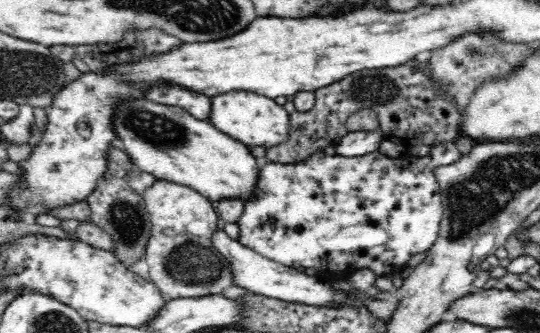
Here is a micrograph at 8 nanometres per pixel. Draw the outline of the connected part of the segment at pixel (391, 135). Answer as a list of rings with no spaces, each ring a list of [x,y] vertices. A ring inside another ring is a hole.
[[[408,60],[393,68],[363,69],[314,92],[314,107],[306,112],[294,109],[289,113],[286,139],[275,146],[265,147],[264,155],[258,161],[299,162],[311,153],[330,147],[347,134],[344,125],[348,117],[362,109],[372,109],[377,113],[378,131],[383,139],[407,148],[417,143],[429,146],[434,142],[454,142],[460,136],[461,115],[454,104],[448,100],[444,102],[444,97],[435,94],[425,62]]]

